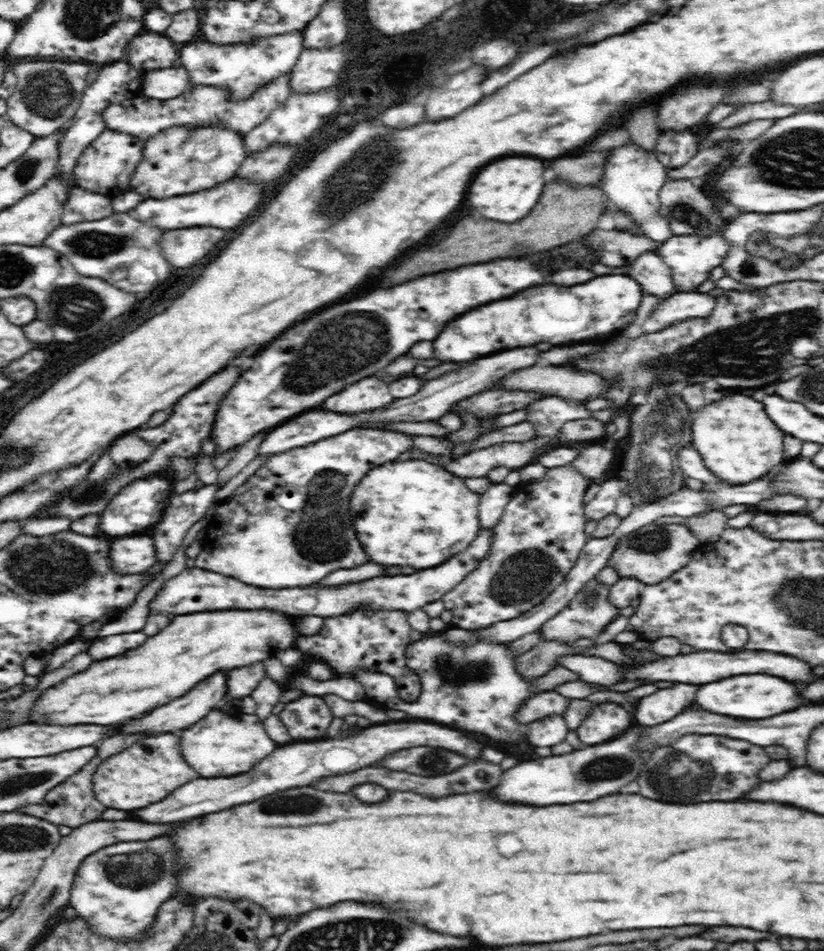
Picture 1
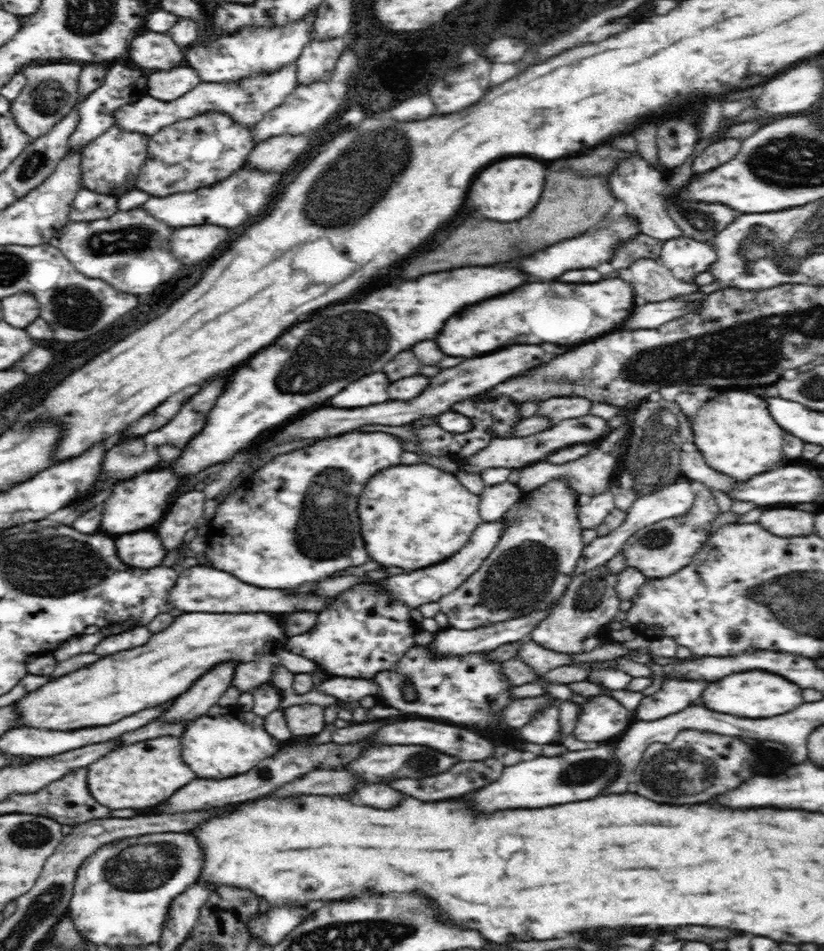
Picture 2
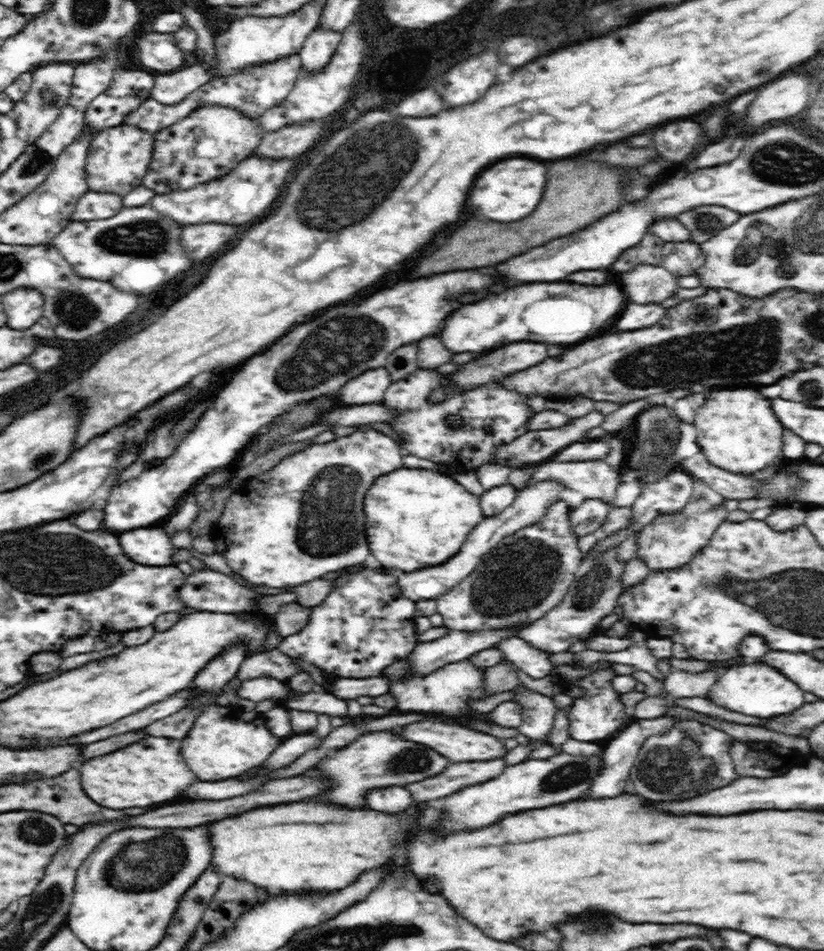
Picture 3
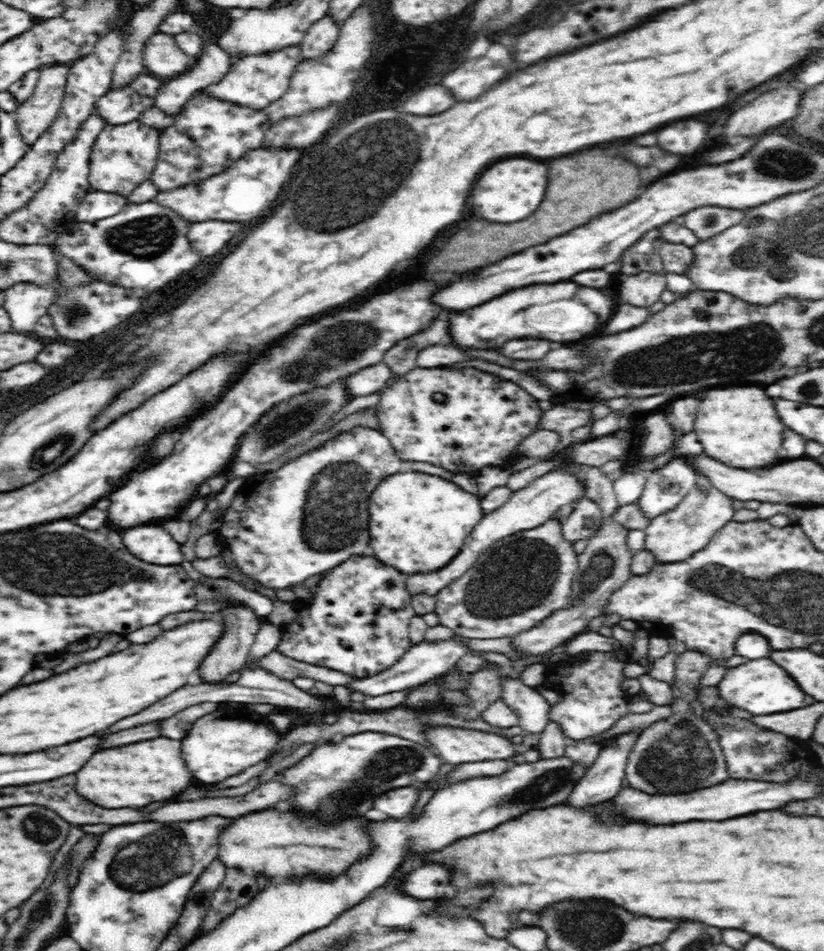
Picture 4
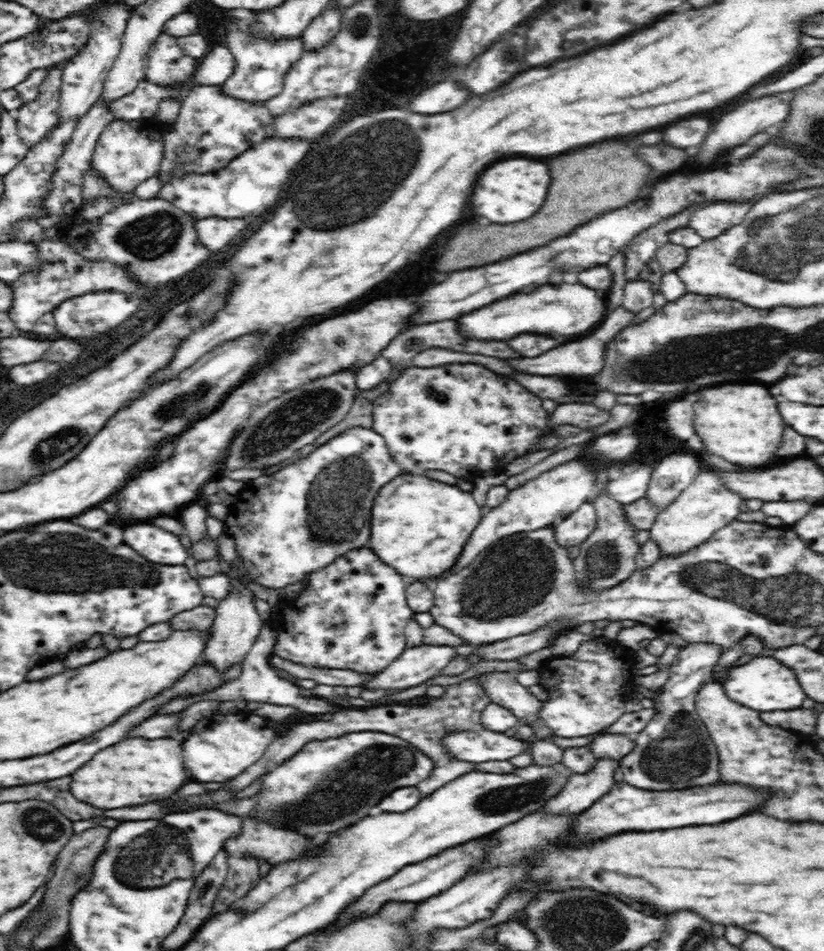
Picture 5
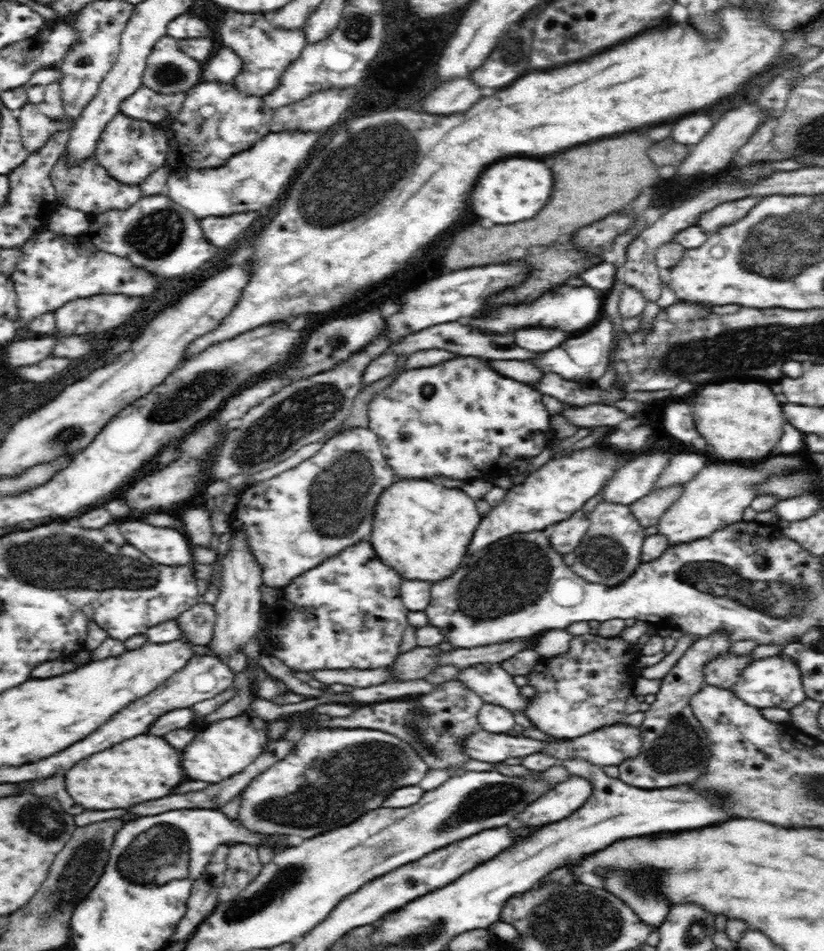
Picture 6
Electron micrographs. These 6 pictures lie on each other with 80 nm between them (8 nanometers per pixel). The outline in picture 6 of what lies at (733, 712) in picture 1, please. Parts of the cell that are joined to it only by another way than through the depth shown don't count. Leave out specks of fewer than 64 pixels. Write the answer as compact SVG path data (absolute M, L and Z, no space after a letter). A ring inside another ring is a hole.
M782 654L771 658L756 659L742 672L742 679L734 685L733 693L745 704L758 709L784 708L789 711L790 708L802 704L806 700L806 694L802 690L802 676L798 676L798 668L790 664L792 660Z

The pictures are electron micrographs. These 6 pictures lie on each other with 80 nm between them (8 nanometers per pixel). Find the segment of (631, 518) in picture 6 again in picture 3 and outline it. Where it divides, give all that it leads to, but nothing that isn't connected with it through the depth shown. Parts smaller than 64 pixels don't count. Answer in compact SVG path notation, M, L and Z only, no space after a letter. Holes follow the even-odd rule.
M550 459L529 467L531 479L528 484L554 479L567 488L581 492L584 499L598 499L614 507L615 492L621 476L619 471L603 460L582 462L558 462ZM597 541L590 552L582 558L579 568L575 571L575 579L570 584L566 596L563 596L562 602L530 626L519 630L518 638L548 654L567 652L575 642L589 639L598 630L598 622L604 616L612 614L624 590L621 576L626 561L618 559L619 545L601 548Z

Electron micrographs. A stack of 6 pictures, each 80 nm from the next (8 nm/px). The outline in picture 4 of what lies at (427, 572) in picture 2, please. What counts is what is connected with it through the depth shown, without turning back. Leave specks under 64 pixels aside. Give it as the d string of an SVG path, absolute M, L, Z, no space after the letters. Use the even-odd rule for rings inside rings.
M560 467L543 474L540 478L530 482L528 486L513 491L510 500L506 504L503 504L500 508L496 508L494 512L488 512L480 520L480 524L472 530L472 534L466 538L460 554L448 566L444 566L438 572L414 574L414 576L405 578L407 592L412 592L412 594L430 594L430 596L438 594L438 590L442 590L444 586L448 586L450 582L460 578L470 566L473 566L478 556L494 543L498 542L498 540L505 539L507 536L516 534L517 532L527 531L531 528L536 528L538 525L543 525L562 506L566 506L566 504L577 504L584 496L585 486L583 480L575 472L569 472L569 470L565 470L565 467Z

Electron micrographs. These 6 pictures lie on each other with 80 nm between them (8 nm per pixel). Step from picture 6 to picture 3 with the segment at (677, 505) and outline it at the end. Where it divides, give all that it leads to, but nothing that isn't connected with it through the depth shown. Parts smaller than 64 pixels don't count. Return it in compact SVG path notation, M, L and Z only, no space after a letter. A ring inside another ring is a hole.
M696 480L692 496L682 510L674 514L658 516L641 528L638 556L646 556L642 560L647 564L648 570L672 571L674 568L680 568L688 564L693 556L711 541L712 535L727 520L729 513L728 510L724 510L725 498L712 492L712 488L708 482Z

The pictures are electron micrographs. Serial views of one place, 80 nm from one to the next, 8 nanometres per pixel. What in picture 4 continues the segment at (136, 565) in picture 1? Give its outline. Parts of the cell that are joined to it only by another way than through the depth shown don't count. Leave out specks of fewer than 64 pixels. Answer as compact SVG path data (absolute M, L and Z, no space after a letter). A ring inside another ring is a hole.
M158 526L128 528L122 534L122 540L130 552L134 552L146 562L159 565L185 564L184 554L180 551L181 544L164 528Z

